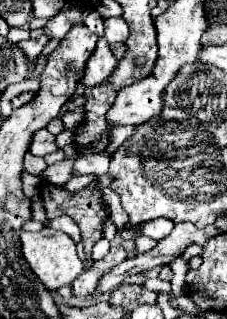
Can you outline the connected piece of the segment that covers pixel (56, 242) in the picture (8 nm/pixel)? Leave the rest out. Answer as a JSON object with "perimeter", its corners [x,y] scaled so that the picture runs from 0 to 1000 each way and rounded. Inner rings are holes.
{"perimeter":[[[194,715],[176,727],[97,727],[88,740],[97,752],[97,796],[123,821],[123,834],[141,840],[141,853],[159,859],[159,871],[211,903],[211,909],[256,909],[264,897],[317,890],[326,871],[344,859],[361,859],[370,828],[335,796],[335,759],[264,727],[264,721],[229,721],[229,715]]]}

